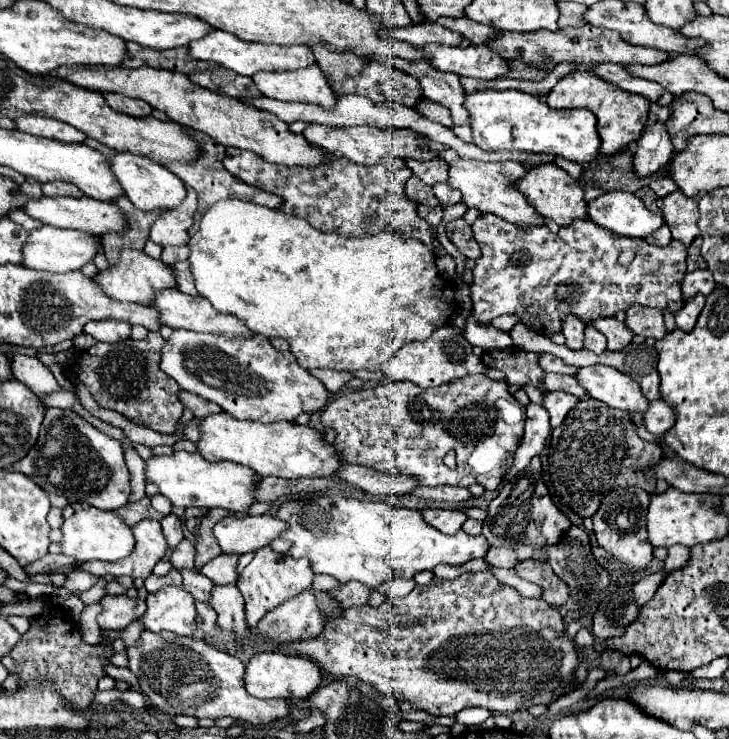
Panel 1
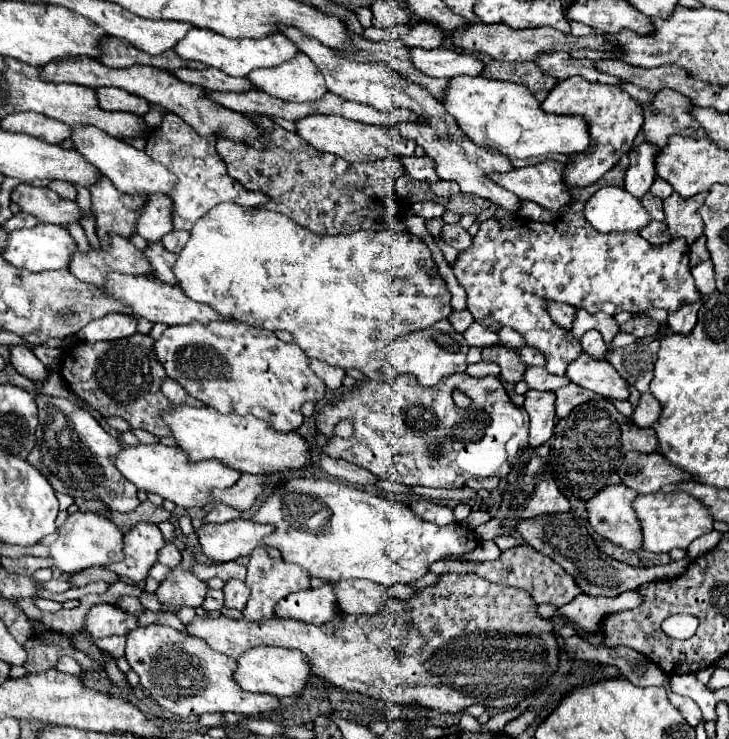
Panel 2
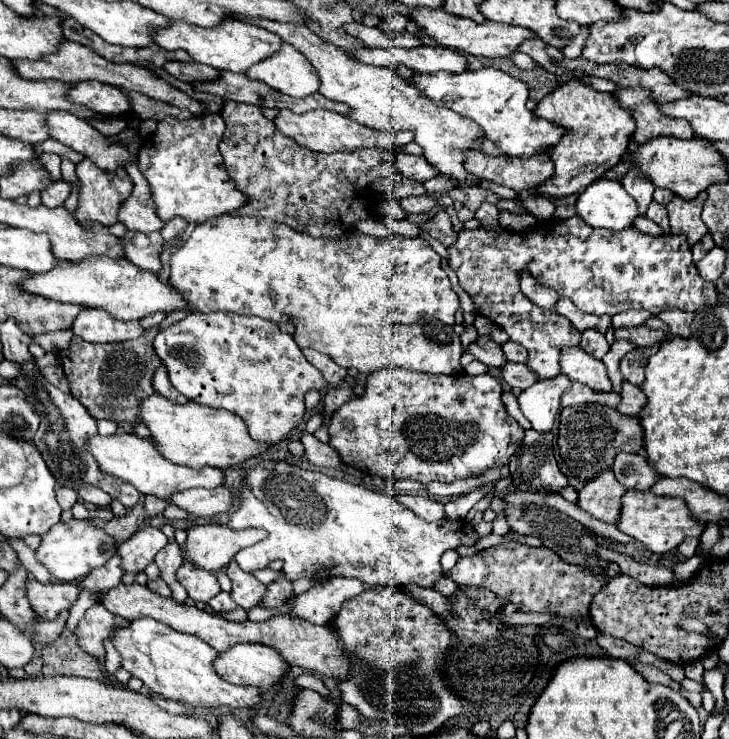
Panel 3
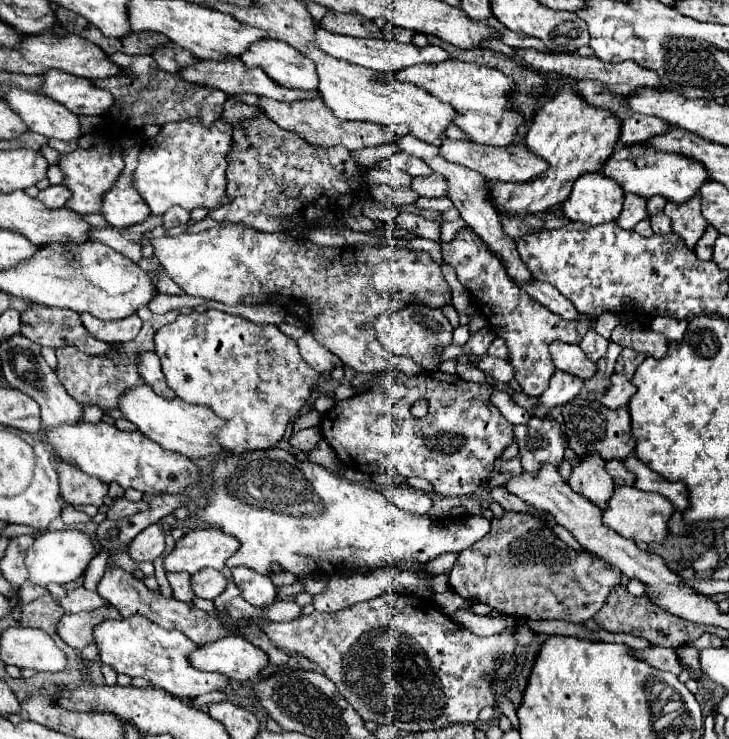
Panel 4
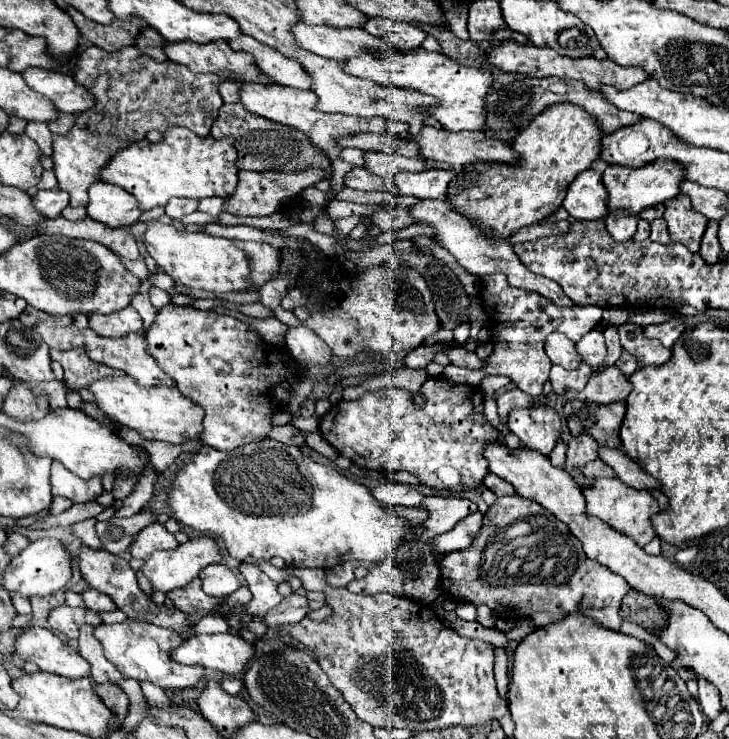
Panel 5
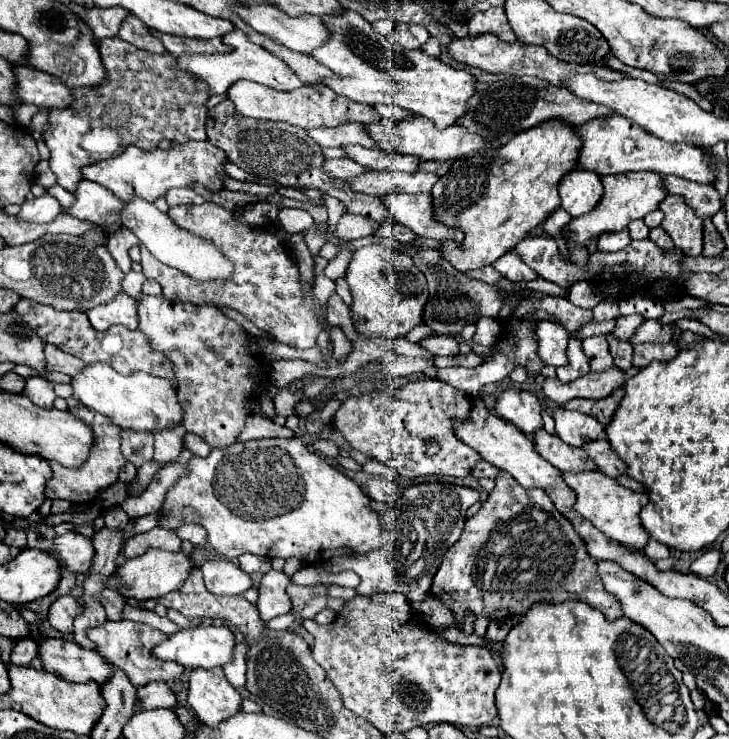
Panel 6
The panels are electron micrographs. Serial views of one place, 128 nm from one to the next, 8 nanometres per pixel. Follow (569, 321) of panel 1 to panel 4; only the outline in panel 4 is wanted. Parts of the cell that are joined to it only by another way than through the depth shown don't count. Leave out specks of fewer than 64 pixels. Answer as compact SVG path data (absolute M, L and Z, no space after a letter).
M410 134L402 136L400 140L396 140L396 144L398 144L398 148L400 148L402 152L412 154L412 156L424 160L424 162L432 168L434 174L440 174L440 176L448 178L448 184L450 184L450 186L448 186L448 198L450 198L452 204L458 208L460 218L488 244L488 248L490 248L492 252L496 252L496 254L502 258L502 262L504 262L508 274L510 274L514 280L518 280L518 282L530 280L532 276L530 276L526 264L524 264L524 262L520 260L520 256L518 256L516 242L514 242L510 236L506 236L506 234L502 232L502 224L500 224L498 212L496 212L494 204L492 204L490 198L488 198L486 178L480 176L478 172L472 172L472 170L468 170L468 168L464 168L464 166L458 166L458 164L452 164L452 162L444 160L444 158L438 154L438 148L436 148L436 146L432 146L432 144L424 142L424 140L416 140L416 138L412 138Z

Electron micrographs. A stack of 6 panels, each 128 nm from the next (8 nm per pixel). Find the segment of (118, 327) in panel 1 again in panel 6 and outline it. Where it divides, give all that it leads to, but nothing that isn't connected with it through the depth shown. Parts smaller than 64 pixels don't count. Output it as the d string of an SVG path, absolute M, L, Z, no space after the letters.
M118 292L110 302L88 310L88 318L96 330L108 330L114 324L122 324L130 330L136 330L136 300L130 298L126 292Z

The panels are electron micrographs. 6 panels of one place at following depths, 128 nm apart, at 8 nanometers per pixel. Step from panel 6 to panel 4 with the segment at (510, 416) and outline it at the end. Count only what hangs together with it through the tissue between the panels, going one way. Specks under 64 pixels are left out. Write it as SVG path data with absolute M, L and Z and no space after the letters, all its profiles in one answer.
M530 416L528 424L514 426L514 436L518 438L522 468L530 474L536 474L542 462L550 462L558 466L564 454L564 436L560 424L546 416Z

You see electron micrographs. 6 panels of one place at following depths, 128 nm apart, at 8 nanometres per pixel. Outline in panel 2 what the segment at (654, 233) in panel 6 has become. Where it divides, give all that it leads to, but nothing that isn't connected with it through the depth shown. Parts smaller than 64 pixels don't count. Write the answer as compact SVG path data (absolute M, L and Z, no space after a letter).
M646 194L646 196L642 198L642 206L648 210L648 214L650 214L654 220L664 222L664 210L662 210L662 200L660 200L660 198L656 198L656 196L652 196L652 194Z

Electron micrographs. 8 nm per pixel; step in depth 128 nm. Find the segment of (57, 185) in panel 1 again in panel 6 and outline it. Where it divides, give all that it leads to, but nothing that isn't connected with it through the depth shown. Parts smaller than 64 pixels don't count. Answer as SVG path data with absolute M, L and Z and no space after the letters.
M44 194L40 198L26 200L16 218L22 222L32 222L32 224L48 224L60 212L62 212L62 206L58 204L58 200L52 198L50 194Z

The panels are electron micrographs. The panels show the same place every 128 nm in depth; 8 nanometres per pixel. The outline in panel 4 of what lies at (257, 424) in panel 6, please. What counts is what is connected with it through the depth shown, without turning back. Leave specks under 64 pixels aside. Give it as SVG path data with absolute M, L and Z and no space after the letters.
M306 428L306 430L298 430L298 432L292 432L292 436L288 438L288 444L296 450L302 450L302 452L310 452L316 448L316 444L320 442L322 434L318 428Z

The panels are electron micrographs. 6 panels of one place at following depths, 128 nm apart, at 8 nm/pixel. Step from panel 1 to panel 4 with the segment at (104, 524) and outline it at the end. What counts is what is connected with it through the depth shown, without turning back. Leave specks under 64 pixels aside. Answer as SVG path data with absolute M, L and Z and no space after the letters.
M46 530L38 534L30 550L26 552L26 570L28 570L28 582L34 586L46 588L48 584L68 584L74 582L88 566L88 562L96 556L96 550L90 542L90 538L78 530Z

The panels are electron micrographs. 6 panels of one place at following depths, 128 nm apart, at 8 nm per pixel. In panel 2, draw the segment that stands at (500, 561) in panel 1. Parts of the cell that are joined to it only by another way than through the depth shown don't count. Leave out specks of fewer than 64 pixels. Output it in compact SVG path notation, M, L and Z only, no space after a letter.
M484 542L482 546L478 546L474 552L468 552L463 556L459 557L461 561L492 561L492 558L496 558L500 554L500 548L494 544L494 542Z

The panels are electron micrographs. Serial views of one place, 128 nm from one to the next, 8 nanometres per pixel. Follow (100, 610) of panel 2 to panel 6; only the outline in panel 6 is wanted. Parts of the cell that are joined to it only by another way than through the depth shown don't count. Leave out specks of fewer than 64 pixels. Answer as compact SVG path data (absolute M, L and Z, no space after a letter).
M70 594L60 596L60 598L50 606L50 610L48 610L48 622L50 622L52 628L56 628L56 630L60 630L60 632L64 632L64 634L70 634L70 632L72 632L72 622L74 622L74 618L80 616L82 610L84 610L84 608L80 606L80 602L78 602L74 596L70 596Z

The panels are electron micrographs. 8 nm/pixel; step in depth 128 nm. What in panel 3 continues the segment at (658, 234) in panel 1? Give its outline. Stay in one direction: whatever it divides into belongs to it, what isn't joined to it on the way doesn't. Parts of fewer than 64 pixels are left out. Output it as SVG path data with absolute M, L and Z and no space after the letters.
M646 216L636 218L636 220L634 220L634 226L636 226L640 232L644 232L644 234L654 234L654 236L662 234L662 232L660 232L660 228L658 228L658 226L656 226L652 220L648 220Z

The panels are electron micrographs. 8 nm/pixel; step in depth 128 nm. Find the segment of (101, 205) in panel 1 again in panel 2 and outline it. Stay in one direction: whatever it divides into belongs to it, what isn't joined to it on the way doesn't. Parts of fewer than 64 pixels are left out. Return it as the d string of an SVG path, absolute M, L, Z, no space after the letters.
M18 184L12 190L12 202L16 202L22 212L34 214L40 222L66 226L74 220L80 220L80 210L76 202L60 200L52 190L44 186Z

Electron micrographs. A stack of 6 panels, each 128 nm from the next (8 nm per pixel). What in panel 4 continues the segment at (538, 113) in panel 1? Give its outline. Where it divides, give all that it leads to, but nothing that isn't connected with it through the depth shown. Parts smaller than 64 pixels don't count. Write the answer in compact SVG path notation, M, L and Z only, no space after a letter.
M444 60L438 64L416 64L412 68L404 68L392 74L392 80L398 82L412 82L438 100L444 100L454 106L456 118L454 124L472 140L480 144L492 146L510 146L514 144L514 136L518 126L522 124L522 116L514 110L508 110L506 100L508 94L514 90L514 80L504 76L496 68L468 64L460 60Z

